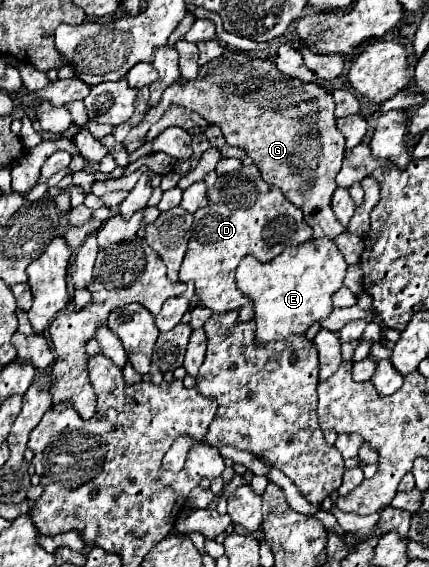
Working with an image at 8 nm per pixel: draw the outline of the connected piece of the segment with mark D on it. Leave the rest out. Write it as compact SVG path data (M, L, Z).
M242 167L236 173L218 177L208 197L208 205L194 213L192 239L178 271L178 281L194 281L196 297L202 307L214 313L236 311L250 303L246 297L240 297L236 289L236 267L240 261L246 255L258 261L270 261L286 247L312 239L312 229L304 221L302 209L290 203L278 187L268 185L254 167Z

